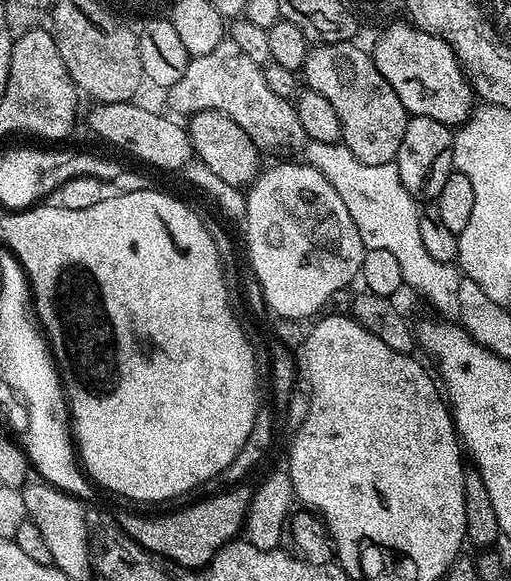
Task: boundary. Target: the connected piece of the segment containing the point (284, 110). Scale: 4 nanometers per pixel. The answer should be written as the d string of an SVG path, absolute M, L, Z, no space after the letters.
M229 40L216 44L216 48L212 48L212 52L193 55L188 68L184 68L184 76L180 76L180 80L176 80L176 84L168 87L165 94L166 102L175 110L175 112L173 111L175 115L189 116L196 112L215 110L224 112L224 116L232 116L232 120L236 120L236 124L240 124L240 128L244 128L244 132L248 132L252 144L256 144L259 151L262 152L275 150L276 153L282 154L285 150L301 151L308 141L304 128L300 124L300 116L295 103L291 99L276 96L276 92L272 92L268 88L268 80L264 80L263 67L259 63L253 62L235 42Z

